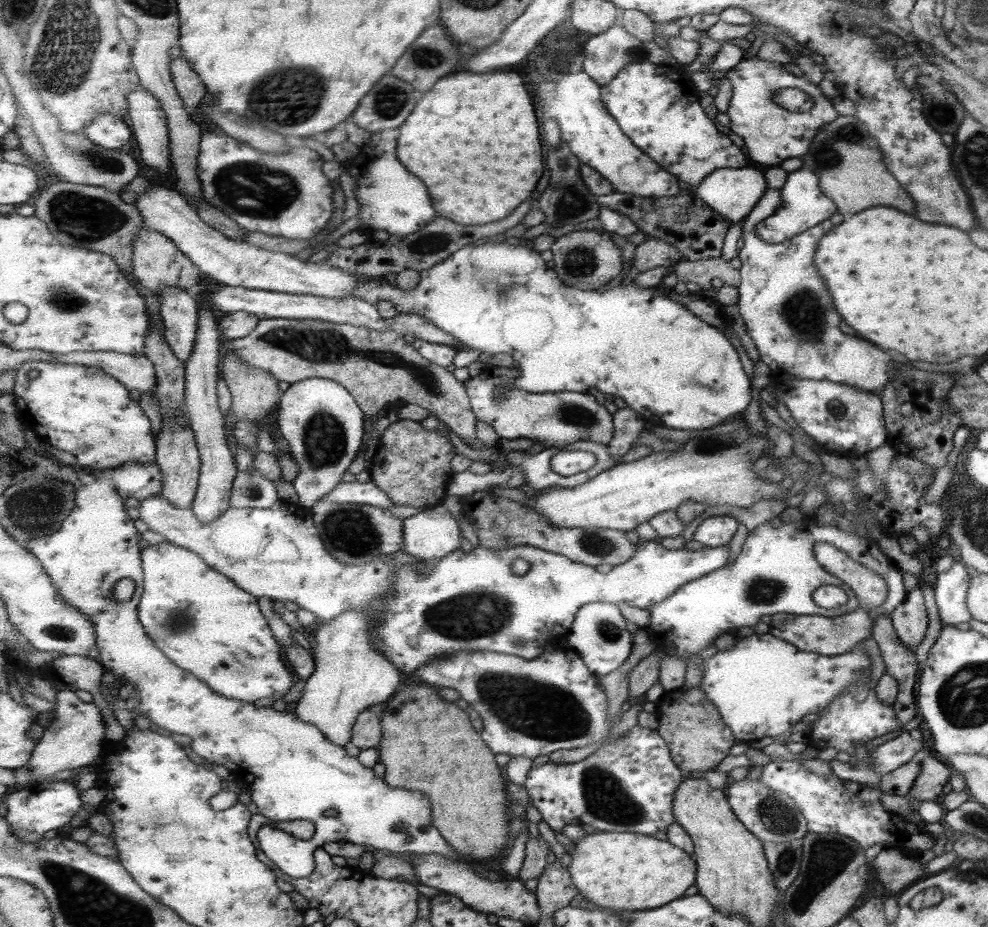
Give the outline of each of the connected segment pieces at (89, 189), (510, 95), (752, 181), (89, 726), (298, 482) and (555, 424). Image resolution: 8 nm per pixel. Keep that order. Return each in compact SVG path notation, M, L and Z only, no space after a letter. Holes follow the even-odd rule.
M61 180L48 189L40 191L35 199L35 208L35 215L50 226L54 236L64 246L76 246L76 248L88 248L94 252L104 252L104 254L113 256L125 272L132 274L132 278L136 282L135 286L146 297L148 312L152 316L152 327L160 332L162 339L165 339L166 323L160 311L164 298L144 286L134 274L134 241L136 241L136 235L147 226L138 206L124 202L121 193L111 191L104 186L97 187Z
M462 72L456 76L446 76L424 96L416 108L416 114L412 114L412 118L400 130L400 160L414 174L424 178L424 182L428 182L436 210L440 210L442 216L466 226L490 224L508 218L534 194L546 172L536 106L524 78L518 72Z
M755 165L737 169L730 167L716 169L715 172L704 177L704 184L700 185L696 193L709 207L720 213L724 219L728 219L730 224L734 224L748 216L765 192L766 178L764 178L763 168Z
M59 691L58 704L54 710L54 722L50 723L32 754L29 762L32 766L32 776L38 778L39 784L50 780L54 774L88 766L96 762L107 744L106 722L100 708L93 702L84 702L76 691Z
M308 378L307 381L298 382L292 385L286 392L282 402L280 402L280 408L278 410L278 422L279 429L281 430L284 438L288 440L289 445L291 446L292 457L295 462L300 465L300 472L298 477L294 480L298 494L300 495L299 503L302 504L305 508L313 508L318 501L322 500L322 497L328 496L328 493L331 493L332 490L338 488L338 485L342 484L342 479L346 471L354 464L356 457L360 454L362 446L364 446L364 438L366 438L366 418L367 414L364 412L363 406L360 406L360 403L356 400L355 395L352 394L346 386L343 386L342 383L337 382L335 379L330 378Z
M516 366L512 367L498 367L497 369L490 369L487 368L483 373L480 373L479 375L472 377L467 380L467 388L468 393L471 395L471 401L473 404L473 409L475 410L476 416L478 420L484 420L484 422L488 422L494 426L494 428L498 431L498 434L500 434L501 438L508 438L510 440L518 440L518 438L522 438L522 436L532 439L536 443L543 444L544 448L554 448L554 447L562 447L565 450L568 449L568 446L570 444L574 444L578 441L583 440L594 440L596 442L602 442L606 445L610 445L612 441L616 438L616 424L615 424L615 414L612 414L612 412L608 411L608 408L604 405L603 399L600 397L598 398L597 393L591 393L591 394L585 394L582 392L558 392L558 394L534 394L534 392L526 392L526 390L520 390L520 388L516 388L516 386L508 386L508 384L512 384L513 382L516 382L518 378L522 378L522 369ZM501 386L508 386L508 388L505 389L505 396L503 397L502 401L496 402L496 388L500 388Z

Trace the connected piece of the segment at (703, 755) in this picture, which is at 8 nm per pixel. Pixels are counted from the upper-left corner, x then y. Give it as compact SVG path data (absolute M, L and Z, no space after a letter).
M700 686L666 692L657 705L656 714L661 722L659 732L667 739L675 761L687 776L716 769L718 764L729 755L736 738L722 720L716 706L706 698L704 688Z

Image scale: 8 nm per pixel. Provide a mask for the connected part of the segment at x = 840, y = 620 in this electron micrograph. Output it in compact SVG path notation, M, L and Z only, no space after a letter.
M856 609L854 612L836 617L800 614L773 614L768 632L776 638L781 638L794 644L798 650L834 656L847 653L860 641L872 636L874 617L867 612Z

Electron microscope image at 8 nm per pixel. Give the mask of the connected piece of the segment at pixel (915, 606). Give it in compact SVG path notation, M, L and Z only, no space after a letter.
M920 585L906 593L905 600L890 613L893 627L900 641L916 652L918 645L926 636L928 614L924 606L924 595Z

